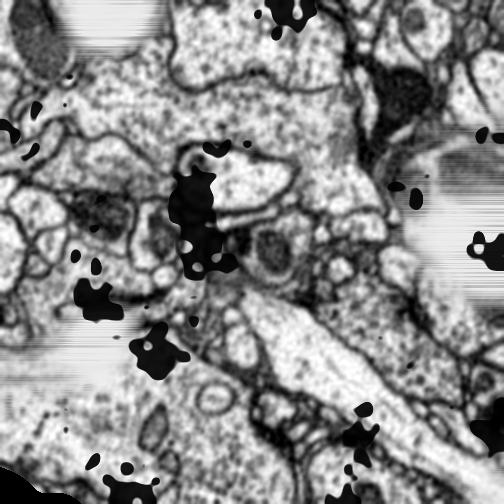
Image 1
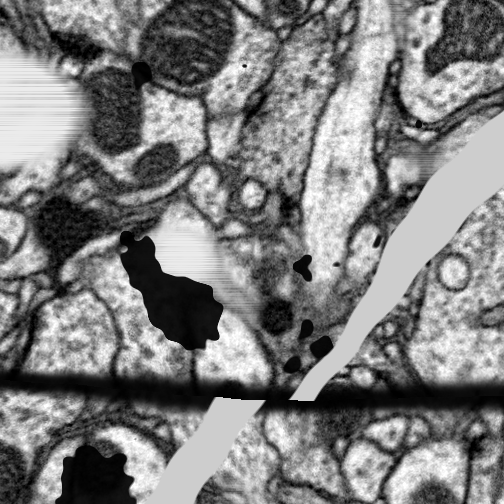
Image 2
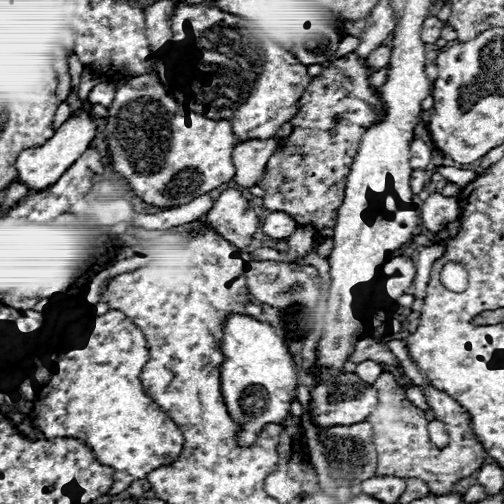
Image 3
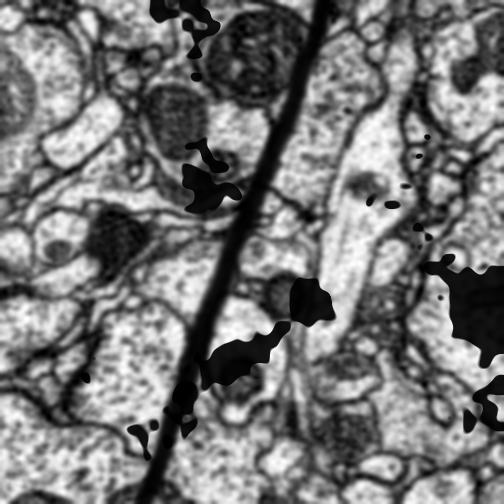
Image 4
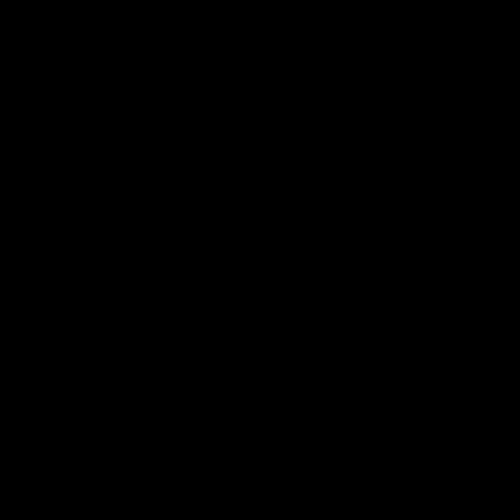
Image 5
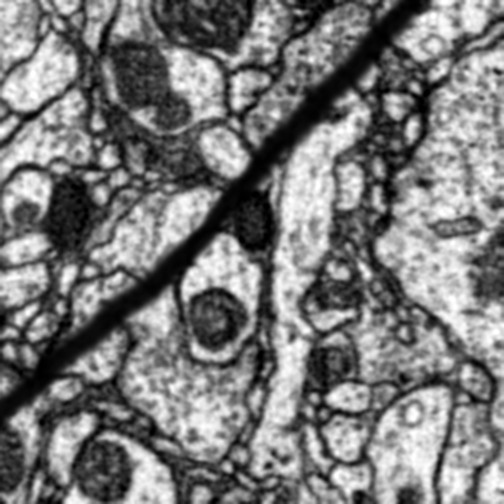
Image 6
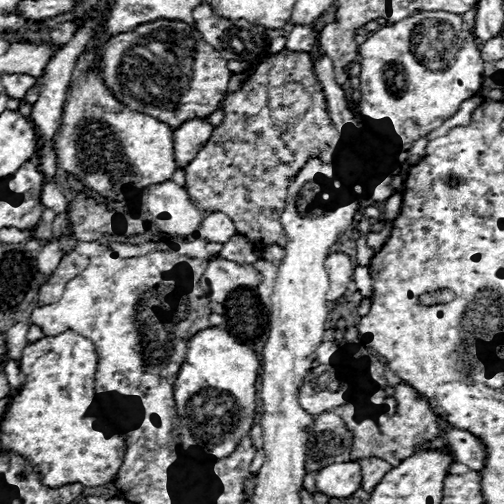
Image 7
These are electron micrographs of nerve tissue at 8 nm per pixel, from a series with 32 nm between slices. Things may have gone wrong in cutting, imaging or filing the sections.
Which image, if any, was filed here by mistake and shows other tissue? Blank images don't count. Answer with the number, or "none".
none

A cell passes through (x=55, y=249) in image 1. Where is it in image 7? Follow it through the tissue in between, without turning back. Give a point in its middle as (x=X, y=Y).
(x=340, y=481)

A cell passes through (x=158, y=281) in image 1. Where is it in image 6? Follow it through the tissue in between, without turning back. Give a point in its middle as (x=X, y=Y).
(x=338, y=271)

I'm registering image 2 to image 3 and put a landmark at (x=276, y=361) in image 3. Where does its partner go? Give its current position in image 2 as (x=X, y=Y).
(x=252, y=356)

